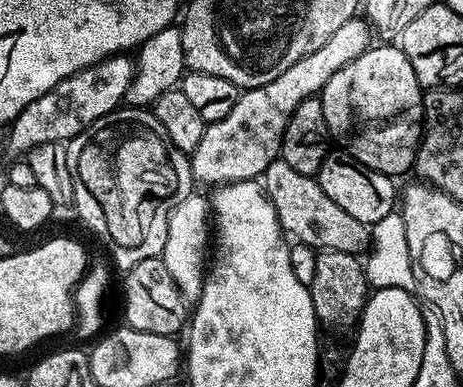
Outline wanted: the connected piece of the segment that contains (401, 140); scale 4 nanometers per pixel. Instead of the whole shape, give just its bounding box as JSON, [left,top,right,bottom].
[319,46,423,178]

